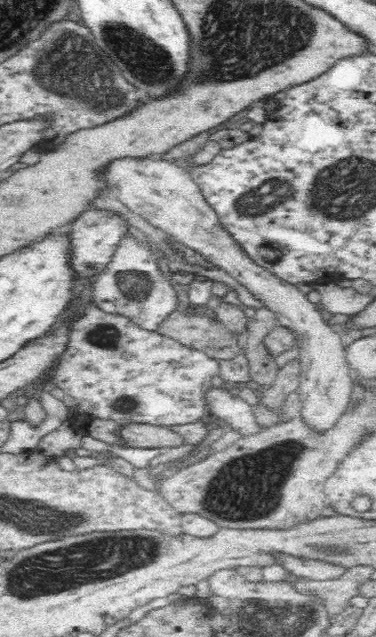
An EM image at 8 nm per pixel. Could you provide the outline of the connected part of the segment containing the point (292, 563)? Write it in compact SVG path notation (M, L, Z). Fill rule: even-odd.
M280 557L282 565L292 577L306 577L309 579L327 579L340 576L346 568L328 564L321 560L306 560L298 557Z

